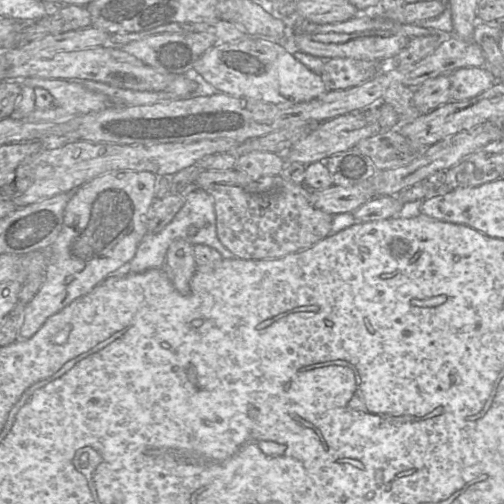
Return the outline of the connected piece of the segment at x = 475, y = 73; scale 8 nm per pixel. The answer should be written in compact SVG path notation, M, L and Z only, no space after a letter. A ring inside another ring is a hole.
M483 67L460 68L449 74L450 101L463 101L474 98L490 89L497 78Z

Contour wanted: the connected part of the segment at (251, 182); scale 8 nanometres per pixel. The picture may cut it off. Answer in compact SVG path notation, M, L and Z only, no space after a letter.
M236 169L202 170L195 182L213 197L218 239L237 259L278 259L309 249L331 234L333 216L311 204L310 193L312 190L304 184L288 182L280 175L254 178Z

